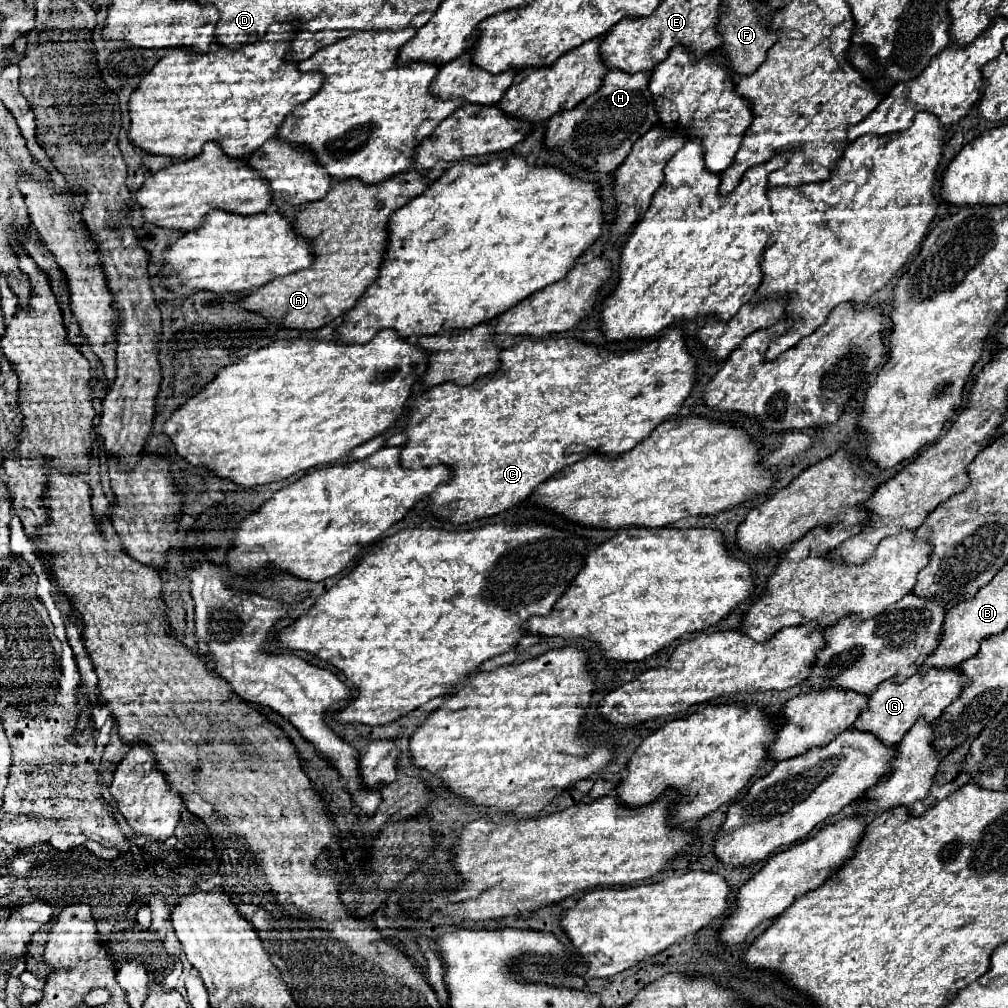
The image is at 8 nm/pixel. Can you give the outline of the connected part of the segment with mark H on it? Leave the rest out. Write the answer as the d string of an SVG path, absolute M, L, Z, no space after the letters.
M612 69L604 77L604 85L574 109L556 113L548 119L546 145L550 149L562 151L574 165L610 173L614 171L630 153L636 139L640 139L648 129L658 123L658 111L654 97L648 89L652 71L624 73Z

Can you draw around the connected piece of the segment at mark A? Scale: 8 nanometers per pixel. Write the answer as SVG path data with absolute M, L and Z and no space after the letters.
M410 169L406 173L398 173L386 181L380 181L378 185L366 185L364 181L358 179L346 179L338 181L338 185L332 185L330 191L326 193L324 199L318 199L314 203L308 203L306 207L300 209L294 227L300 231L300 235L306 235L306 239L312 241L316 259L310 269L302 269L294 275L278 277L264 287L252 291L244 301L242 307L262 313L272 319L274 325L290 327L290 329L318 329L334 321L336 317L344 315L350 311L356 301L364 295L364 291L378 279L378 271L382 265L382 259L386 257L386 247L388 247L388 221L394 211L404 207L410 199L422 195L430 183L426 177L416 169Z

